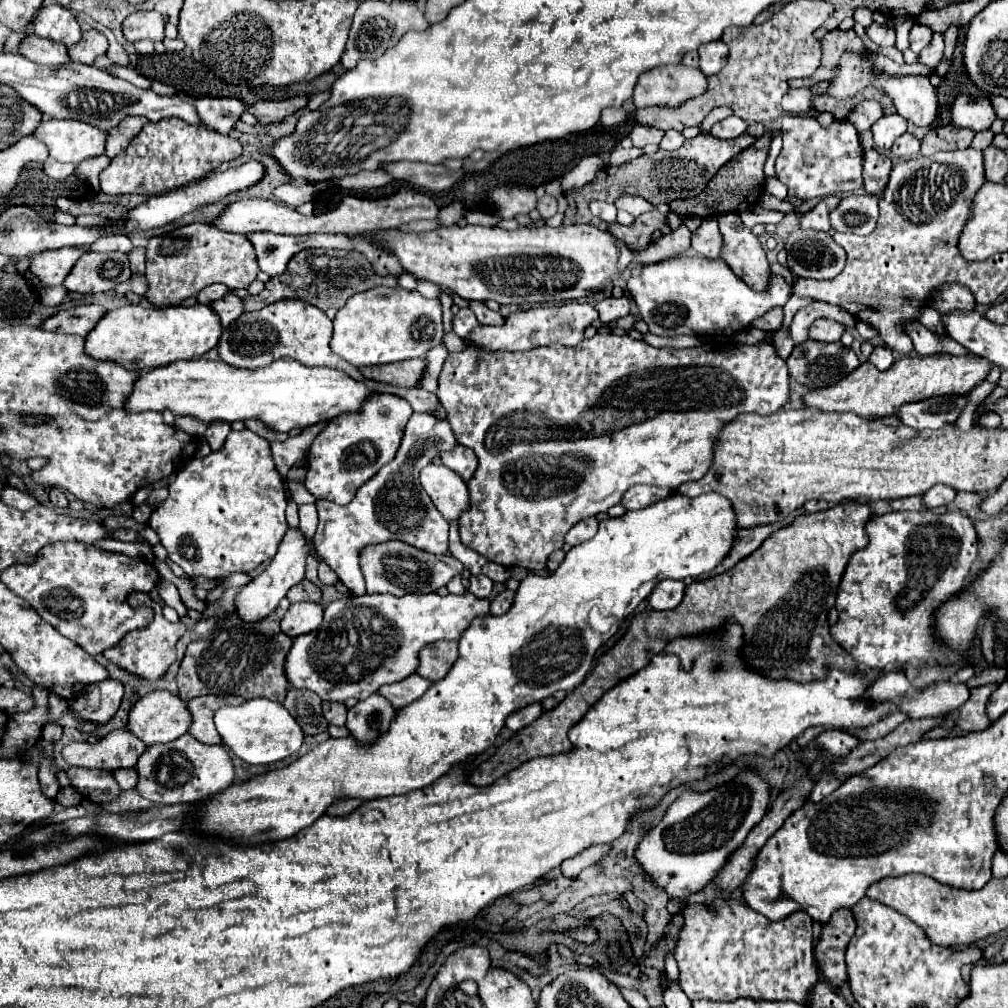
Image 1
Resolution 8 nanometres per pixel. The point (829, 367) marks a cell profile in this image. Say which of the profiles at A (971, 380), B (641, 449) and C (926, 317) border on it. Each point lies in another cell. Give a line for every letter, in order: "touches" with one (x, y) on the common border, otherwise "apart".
A: touches (836, 382)
B: touches (787, 369)
C: apart

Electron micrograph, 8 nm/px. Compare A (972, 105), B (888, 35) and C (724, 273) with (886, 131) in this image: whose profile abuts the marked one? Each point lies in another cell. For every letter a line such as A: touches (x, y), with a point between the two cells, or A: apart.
A: apart
B: apart
C: apart

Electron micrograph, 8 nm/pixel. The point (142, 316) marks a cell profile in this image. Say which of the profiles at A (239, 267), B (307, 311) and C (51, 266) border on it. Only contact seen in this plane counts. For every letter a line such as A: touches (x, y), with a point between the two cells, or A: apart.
A: touches (167, 305)
B: touches (220, 337)
C: apart

